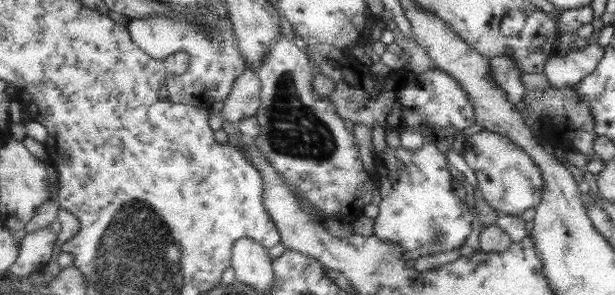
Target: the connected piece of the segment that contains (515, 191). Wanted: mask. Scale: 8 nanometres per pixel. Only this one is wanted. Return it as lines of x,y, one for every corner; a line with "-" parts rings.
482,130
465,139
461,152
466,163
474,170
482,196
500,214
522,216
526,209
535,208
541,203
544,180
540,168
507,137

